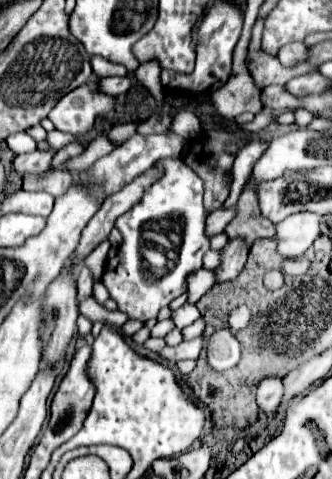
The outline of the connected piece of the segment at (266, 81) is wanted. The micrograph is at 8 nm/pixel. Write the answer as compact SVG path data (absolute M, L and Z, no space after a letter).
M258 18L252 28L252 40L250 40L250 50L248 50L248 72L254 78L258 88L270 86L270 84L286 84L290 78L306 72L316 72L316 64L300 64L296 68L286 68L278 62L278 58L266 54L260 46L262 38L262 28L264 28L264 18Z

